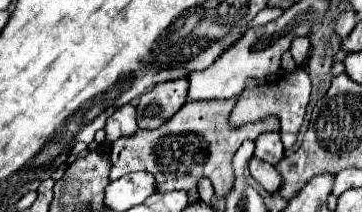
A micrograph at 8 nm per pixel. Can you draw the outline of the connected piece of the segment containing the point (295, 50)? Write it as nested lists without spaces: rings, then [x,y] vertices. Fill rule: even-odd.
[[[296,37],[290,45],[290,53],[296,61],[298,67],[304,67],[304,61],[306,61],[306,55],[308,55],[308,49],[310,49],[310,39],[308,37]]]

